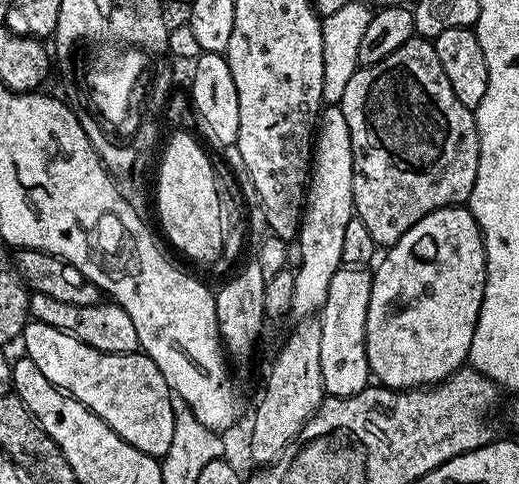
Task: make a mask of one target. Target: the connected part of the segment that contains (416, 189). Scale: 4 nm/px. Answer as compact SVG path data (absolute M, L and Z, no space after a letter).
M415 37L384 61L371 67L359 66L345 86L340 106L348 121L348 133L352 133L354 209L357 218L368 225L375 244L400 241L416 221L441 207L469 204L479 171L478 121L475 112L460 105L456 93L452 93L431 40Z

